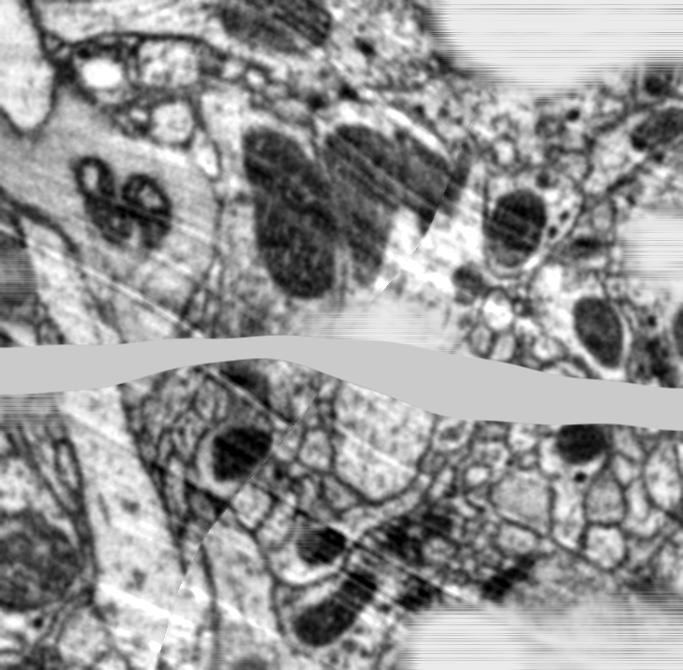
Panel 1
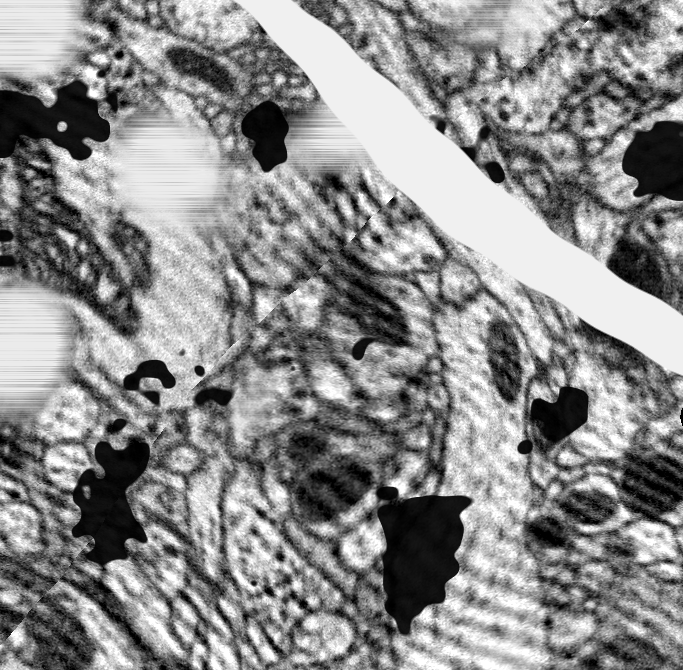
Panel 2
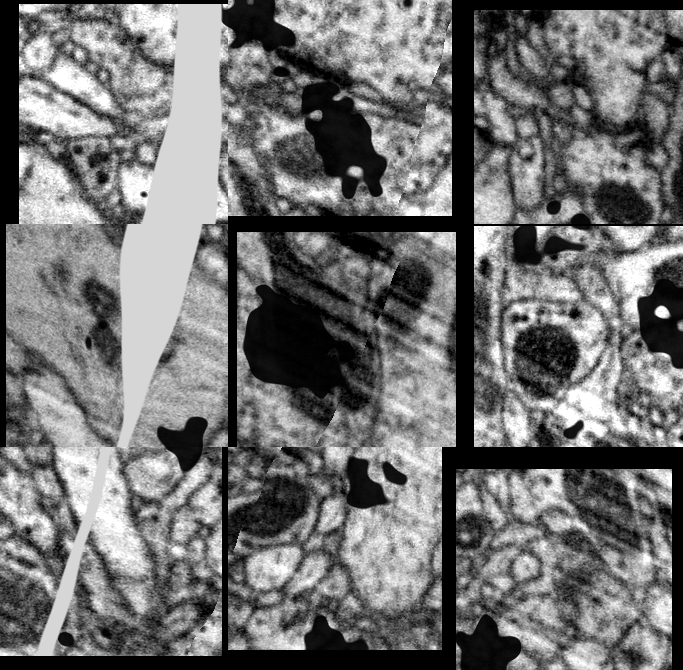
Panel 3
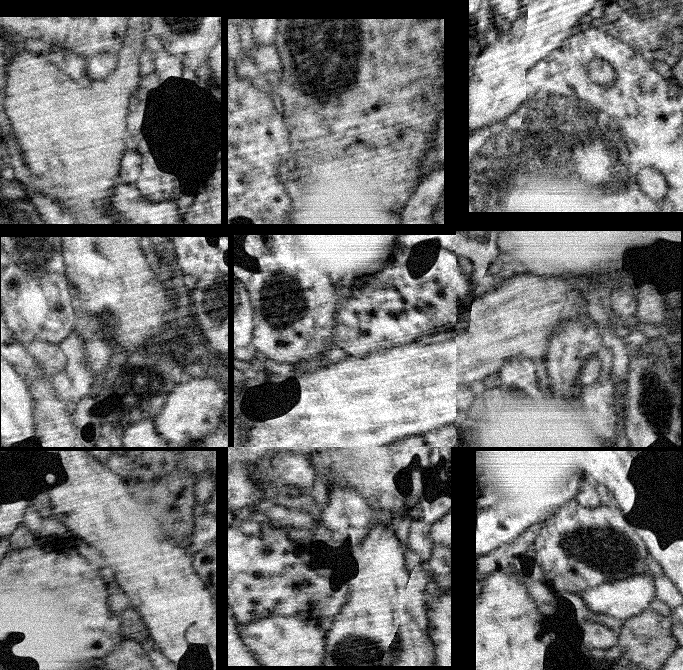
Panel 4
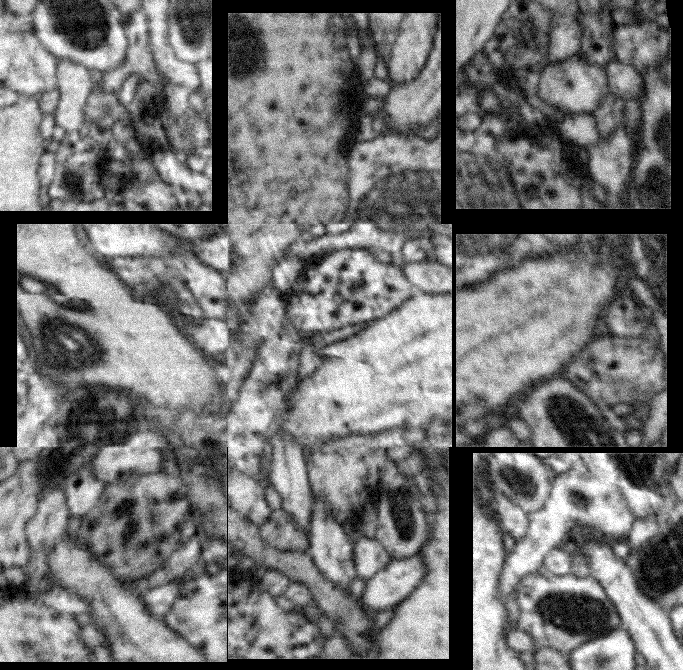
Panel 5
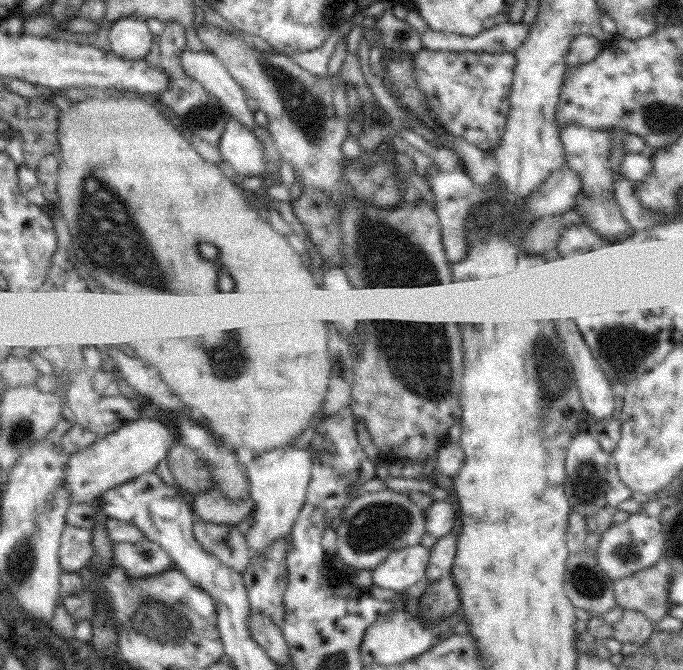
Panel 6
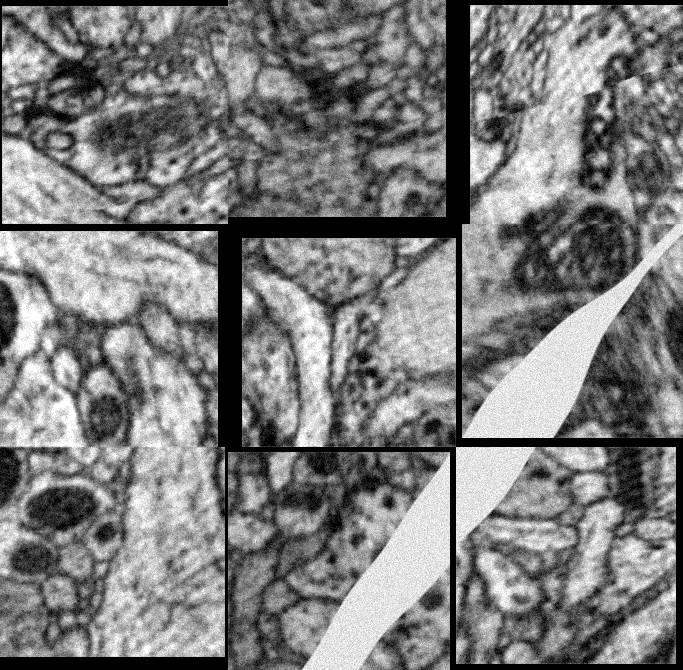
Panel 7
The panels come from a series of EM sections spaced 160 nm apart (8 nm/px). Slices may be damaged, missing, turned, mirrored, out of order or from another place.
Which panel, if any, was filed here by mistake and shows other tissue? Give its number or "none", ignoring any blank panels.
none

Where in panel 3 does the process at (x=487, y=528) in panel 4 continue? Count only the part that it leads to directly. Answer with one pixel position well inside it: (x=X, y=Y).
(x=270, y=569)

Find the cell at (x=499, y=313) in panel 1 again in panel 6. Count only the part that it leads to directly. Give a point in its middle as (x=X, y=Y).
(x=594, y=388)

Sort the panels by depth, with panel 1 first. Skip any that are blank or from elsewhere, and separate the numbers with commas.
1, 3, 6, 2, 7, 5, 4

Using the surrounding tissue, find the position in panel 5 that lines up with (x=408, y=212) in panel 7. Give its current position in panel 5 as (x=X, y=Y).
(x=165, y=292)

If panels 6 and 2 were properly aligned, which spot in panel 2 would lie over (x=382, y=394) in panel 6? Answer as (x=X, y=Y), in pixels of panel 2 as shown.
(x=328, y=334)

